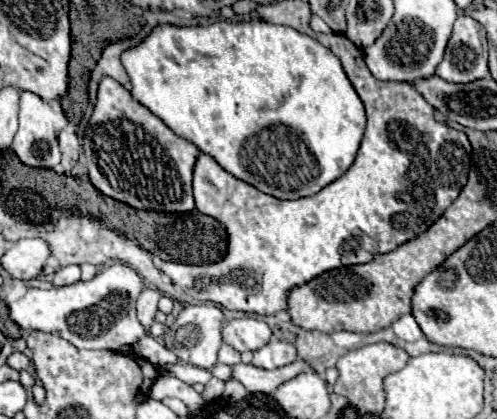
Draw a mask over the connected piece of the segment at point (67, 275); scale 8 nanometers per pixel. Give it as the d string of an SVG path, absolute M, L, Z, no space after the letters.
M68 265L64 269L60 269L58 273L54 273L52 285L54 287L62 287L62 285L72 285L80 279L80 267L78 265Z

